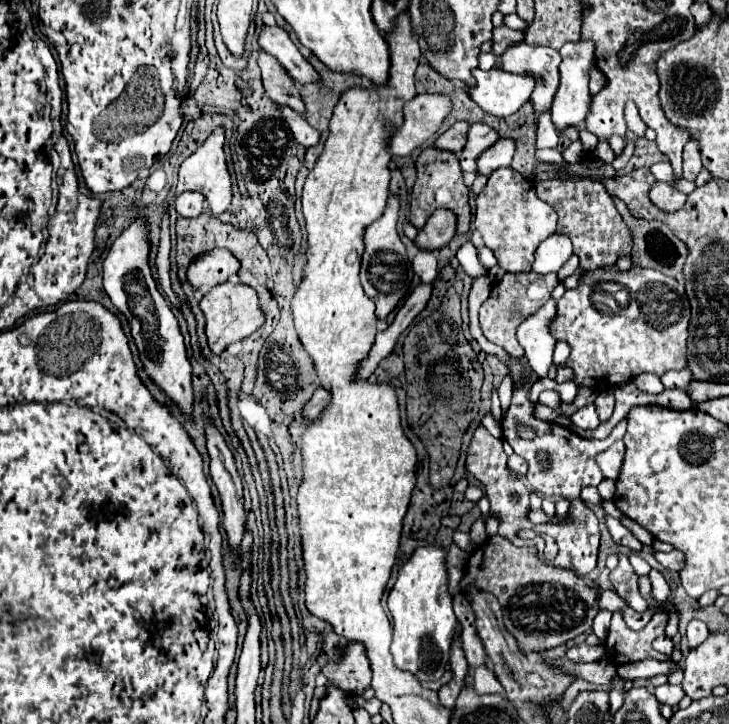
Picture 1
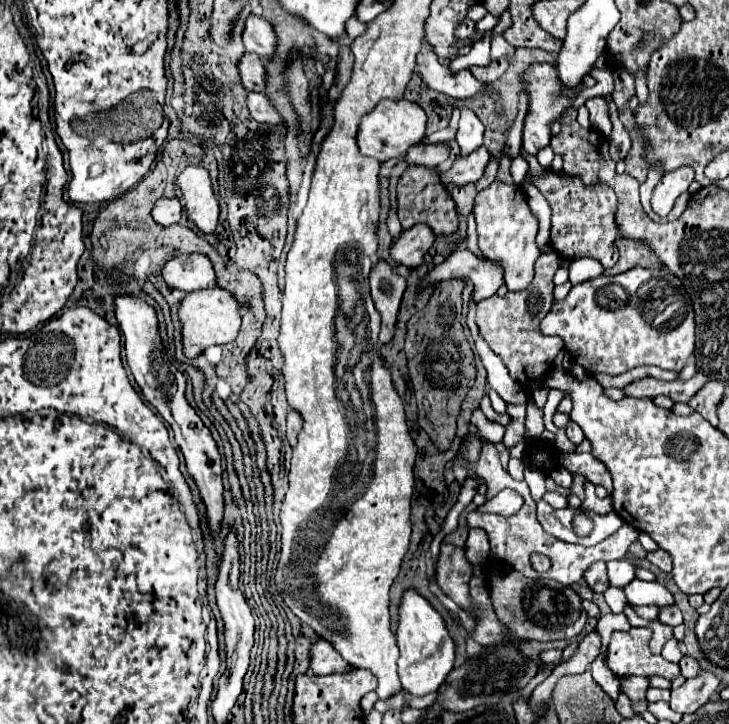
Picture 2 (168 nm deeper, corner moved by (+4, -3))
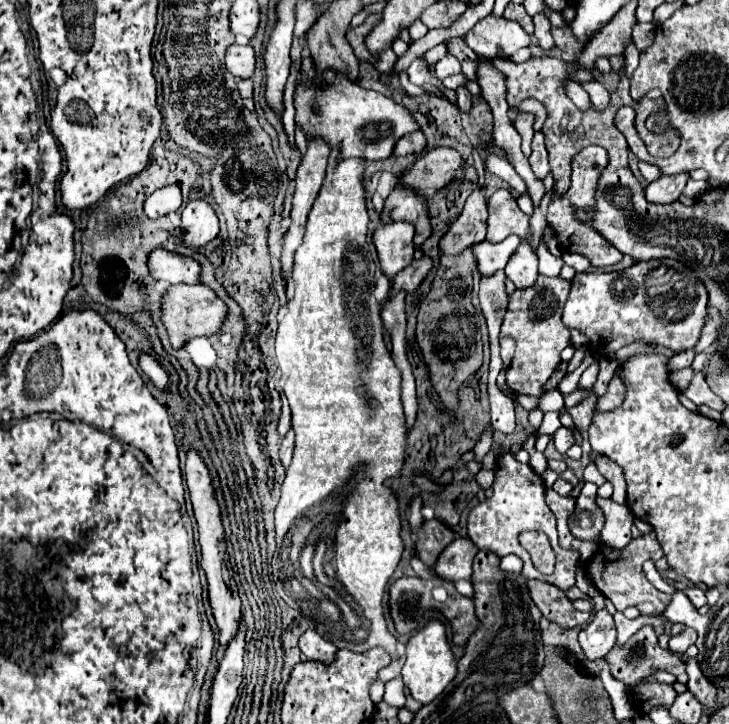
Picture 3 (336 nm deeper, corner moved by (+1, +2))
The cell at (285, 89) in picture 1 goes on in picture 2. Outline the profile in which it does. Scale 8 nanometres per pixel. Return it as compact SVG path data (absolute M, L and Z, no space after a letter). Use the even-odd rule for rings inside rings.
M245 53L239 61L239 73L247 91L265 93L267 89L267 71L263 61L255 53Z

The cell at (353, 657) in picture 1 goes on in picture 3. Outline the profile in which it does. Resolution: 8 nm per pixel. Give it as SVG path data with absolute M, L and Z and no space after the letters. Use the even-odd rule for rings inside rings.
M306 630L300 636L300 652L304 658L308 660L320 660L320 662L328 662L332 660L332 656L336 654L336 646L332 646L332 642L324 640L316 630Z

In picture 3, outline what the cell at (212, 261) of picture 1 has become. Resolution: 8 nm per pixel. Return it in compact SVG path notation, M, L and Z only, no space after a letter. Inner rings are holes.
M154 248L148 254L148 270L154 280L166 280L170 284L196 284L200 276L196 260L164 248Z

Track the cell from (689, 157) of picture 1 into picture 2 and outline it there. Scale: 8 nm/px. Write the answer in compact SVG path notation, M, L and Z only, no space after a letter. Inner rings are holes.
M681 167L681 169L675 169L673 173L665 173L665 177L661 179L661 183L655 187L653 191L653 199L651 199L651 205L653 205L653 211L659 215L659 217L667 217L667 213L671 211L675 199L687 191L689 183L693 181L693 169L689 167Z

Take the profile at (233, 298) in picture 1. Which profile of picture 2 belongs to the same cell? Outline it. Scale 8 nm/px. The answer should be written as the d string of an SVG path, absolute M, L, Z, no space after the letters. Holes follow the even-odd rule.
M221 287L201 289L197 293L185 295L179 307L179 317L183 325L183 345L185 345L183 351L189 359L199 357L211 345L225 345L225 343L235 341L241 329L237 297L231 291L225 291Z

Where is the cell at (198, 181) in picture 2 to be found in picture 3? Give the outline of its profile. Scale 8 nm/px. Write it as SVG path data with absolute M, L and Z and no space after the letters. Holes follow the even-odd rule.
M204 200L188 202L186 208L182 210L180 228L184 232L180 240L186 242L190 250L198 250L218 236L218 218L208 202Z

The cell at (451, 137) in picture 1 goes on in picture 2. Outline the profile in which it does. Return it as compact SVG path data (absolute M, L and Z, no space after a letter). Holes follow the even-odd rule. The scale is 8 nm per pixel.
M435 143L435 145L413 145L405 159L407 163L415 165L427 165L427 167L439 167L443 161L449 159L451 145L449 143Z

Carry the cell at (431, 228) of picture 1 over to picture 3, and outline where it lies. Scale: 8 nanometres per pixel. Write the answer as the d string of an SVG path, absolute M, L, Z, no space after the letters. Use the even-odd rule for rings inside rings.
M394 222L380 226L372 232L372 242L378 248L378 258L384 276L392 278L412 262L414 244L410 224Z

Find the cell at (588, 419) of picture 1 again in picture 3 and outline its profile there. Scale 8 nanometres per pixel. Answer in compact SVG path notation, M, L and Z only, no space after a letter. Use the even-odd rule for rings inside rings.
M558 428L554 434L554 448L560 454L566 454L566 450L574 444L574 434L568 432L568 428Z

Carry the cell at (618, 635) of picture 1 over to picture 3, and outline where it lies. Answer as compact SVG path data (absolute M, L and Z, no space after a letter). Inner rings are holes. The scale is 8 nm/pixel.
M648 626L640 628L634 636L630 636L626 644L614 646L604 658L606 658L608 664L610 664L610 674L612 674L618 682L622 682L622 684L626 684L626 686L636 686L638 682L646 680L650 674L654 674L654 672L658 672L658 670L670 672L670 674L674 674L674 676L680 676L680 674L686 672L686 664L684 664L678 656L674 656L672 652L660 648L658 636L656 636L654 628L648 628Z

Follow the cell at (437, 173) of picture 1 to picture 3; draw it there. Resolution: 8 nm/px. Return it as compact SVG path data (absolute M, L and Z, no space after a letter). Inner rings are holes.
M394 188L390 196L384 200L384 210L380 214L380 222L408 222L414 226L414 244L420 246L430 236L430 218L426 210L426 202L416 192Z

